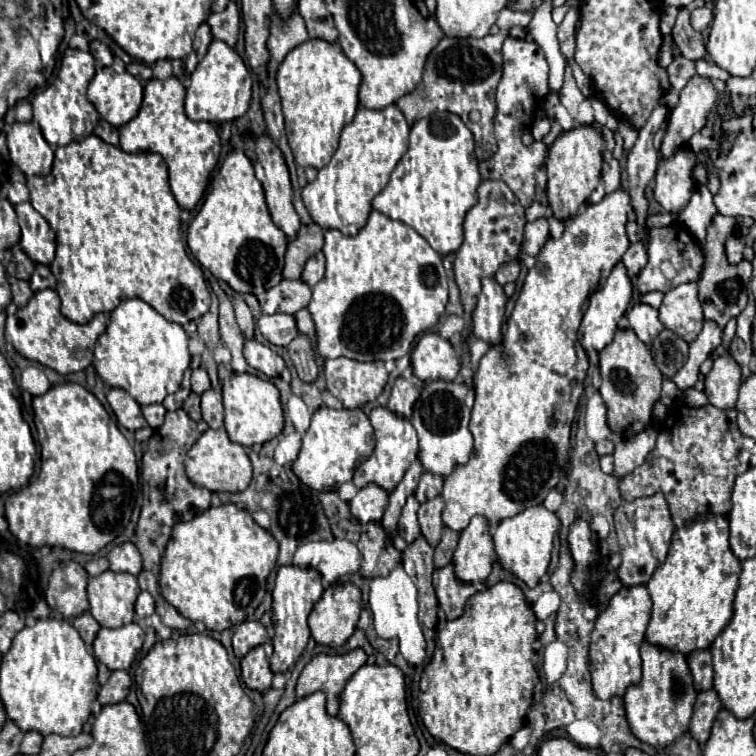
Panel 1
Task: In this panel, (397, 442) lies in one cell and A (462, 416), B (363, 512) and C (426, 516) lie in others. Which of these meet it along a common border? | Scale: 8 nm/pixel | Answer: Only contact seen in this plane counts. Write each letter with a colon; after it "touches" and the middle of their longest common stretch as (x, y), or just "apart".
A: touches (417, 436)
B: touches (378, 486)
C: apart

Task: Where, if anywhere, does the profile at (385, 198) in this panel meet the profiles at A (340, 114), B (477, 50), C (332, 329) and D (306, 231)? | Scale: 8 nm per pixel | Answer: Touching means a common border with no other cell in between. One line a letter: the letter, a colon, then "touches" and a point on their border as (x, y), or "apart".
A: apart
B: touches (466, 128)
C: touches (411, 227)
D: apart

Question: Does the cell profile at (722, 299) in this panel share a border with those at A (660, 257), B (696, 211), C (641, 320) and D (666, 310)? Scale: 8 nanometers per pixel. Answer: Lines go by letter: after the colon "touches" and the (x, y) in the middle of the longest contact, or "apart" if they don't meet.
A: touches (703, 265)
B: touches (706, 230)
C: apart
D: touches (700, 301)

